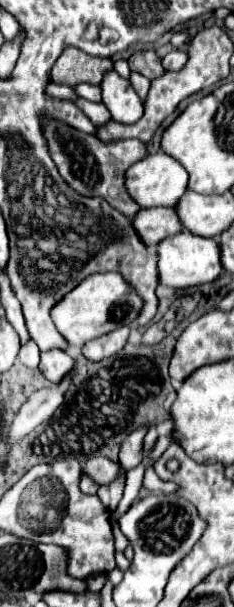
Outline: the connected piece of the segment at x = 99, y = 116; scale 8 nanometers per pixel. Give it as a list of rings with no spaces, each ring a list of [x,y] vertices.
[[[78,98],[71,102],[76,104],[76,106],[79,106],[85,114],[89,114],[89,118],[93,120],[95,126],[105,124],[105,122],[111,118],[111,116],[109,116],[109,110],[107,110],[103,104],[93,104],[93,102],[89,102],[89,100],[83,98]]]

